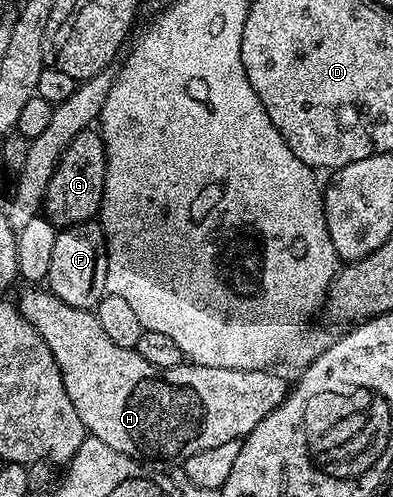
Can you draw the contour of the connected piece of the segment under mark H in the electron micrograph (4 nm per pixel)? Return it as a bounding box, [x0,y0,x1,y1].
[18,286,290,470]

